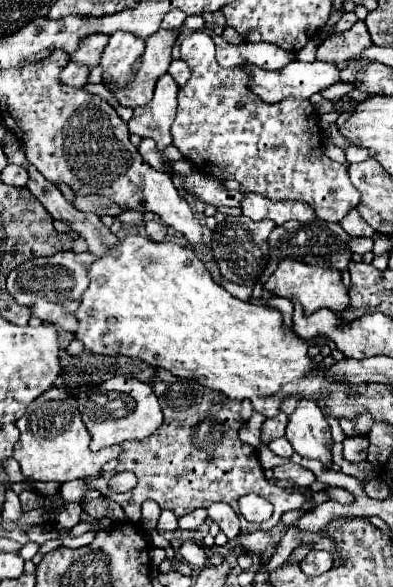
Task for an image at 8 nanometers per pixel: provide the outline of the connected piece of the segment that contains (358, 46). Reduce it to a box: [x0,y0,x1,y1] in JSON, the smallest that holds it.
[316,20,372,66]

